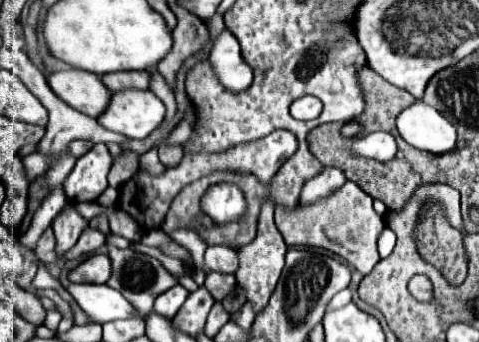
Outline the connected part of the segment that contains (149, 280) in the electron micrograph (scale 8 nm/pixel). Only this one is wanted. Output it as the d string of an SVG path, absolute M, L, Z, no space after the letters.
M106 244L108 246L108 254L110 254L110 260L112 260L112 276L108 280L108 286L122 292L124 298L140 312L140 314L150 314L152 312L152 306L154 306L154 300L170 290L172 286L178 284L176 276L172 276L160 260L152 258L152 256L144 256L144 254L138 254L134 252L132 248L128 250L120 250L116 248L114 244Z

